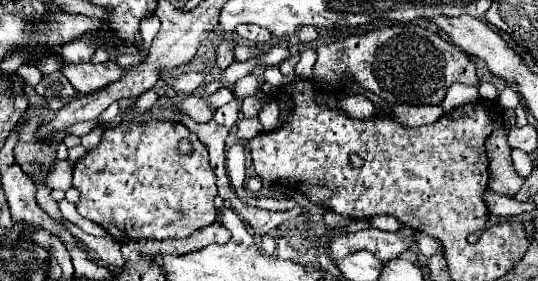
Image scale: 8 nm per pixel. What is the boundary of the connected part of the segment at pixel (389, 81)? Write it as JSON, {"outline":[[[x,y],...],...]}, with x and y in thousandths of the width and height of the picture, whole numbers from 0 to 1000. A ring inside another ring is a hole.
{"outline":[[[730,82],[719,96],[678,110],[675,125],[649,125],[623,153],[593,160],[589,224],[582,238],[582,281],[589,281],[600,302],[600,317],[619,317],[626,274],[638,274],[638,260],[656,267],[671,310],[701,331],[704,345],[734,374],[745,374],[745,367],[816,374],[838,295],[868,295],[868,302],[890,295],[883,217],[875,217],[864,189],[857,189],[857,174],[849,174],[842,153],[823,139],[816,117],[786,103],[779,89],[764,89],[764,82]]]}

